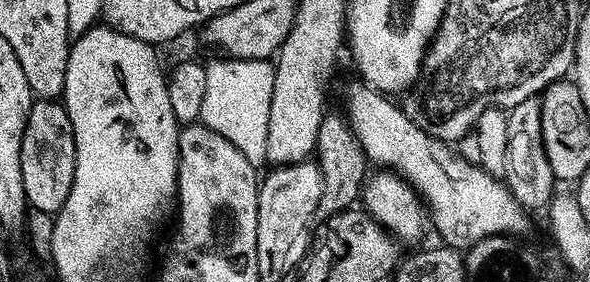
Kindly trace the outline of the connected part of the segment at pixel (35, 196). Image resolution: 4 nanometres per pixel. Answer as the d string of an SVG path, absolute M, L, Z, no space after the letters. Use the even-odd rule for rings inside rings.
M59 100L32 101L21 140L21 180L32 211L54 216L69 200L75 175L75 137L67 108Z

